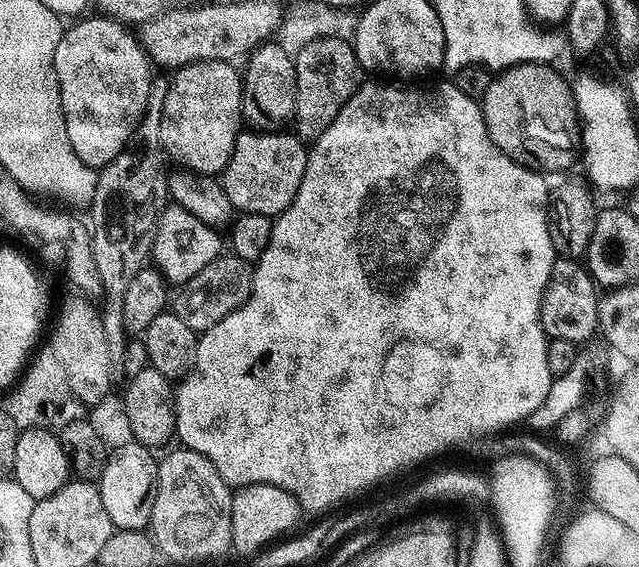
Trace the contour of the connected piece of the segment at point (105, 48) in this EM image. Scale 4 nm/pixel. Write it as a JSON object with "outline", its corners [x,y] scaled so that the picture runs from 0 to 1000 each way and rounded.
{"outline":[[[171,28],[152,30],[130,30],[122,35],[130,39],[99,51],[94,78],[88,78],[85,118],[113,261],[131,289],[158,296],[200,254],[200,240],[225,205],[238,111],[218,62],[208,60],[199,41]]]}

